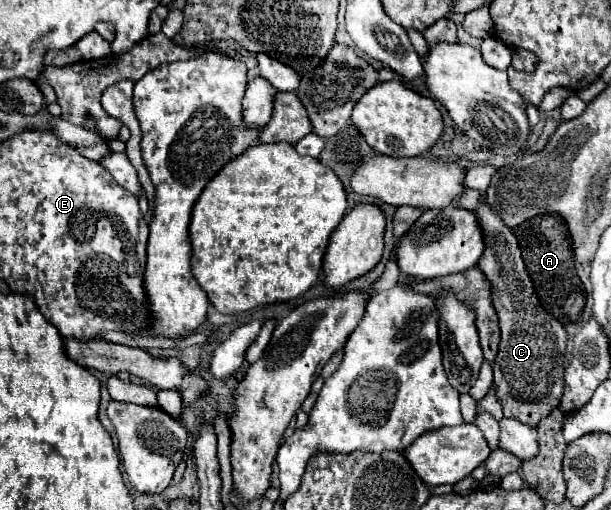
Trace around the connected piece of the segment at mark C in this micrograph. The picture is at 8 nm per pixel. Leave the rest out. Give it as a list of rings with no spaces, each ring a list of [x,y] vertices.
[[[481,202],[475,212],[487,246],[479,268],[491,284],[493,306],[497,310],[501,328],[501,344],[497,358],[493,360],[495,396],[503,406],[505,418],[515,418],[529,426],[537,426],[539,420],[559,404],[565,388],[563,372],[567,332],[565,326],[543,308],[511,228],[505,226],[505,222],[501,222],[501,218],[485,202]]]

